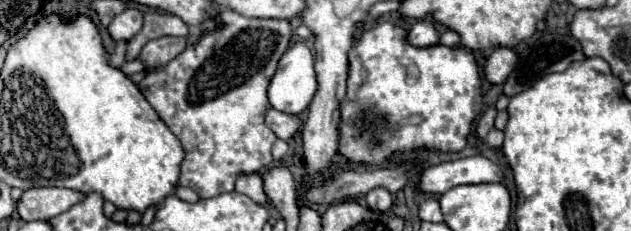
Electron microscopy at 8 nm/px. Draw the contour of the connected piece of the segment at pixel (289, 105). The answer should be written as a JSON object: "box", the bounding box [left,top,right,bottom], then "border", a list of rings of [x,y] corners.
{"box":[268,43,316,115],"border":[[[292,43],[278,61],[278,69],[268,87],[268,101],[274,109],[298,115],[302,113],[316,93],[314,57],[306,43]]]}

